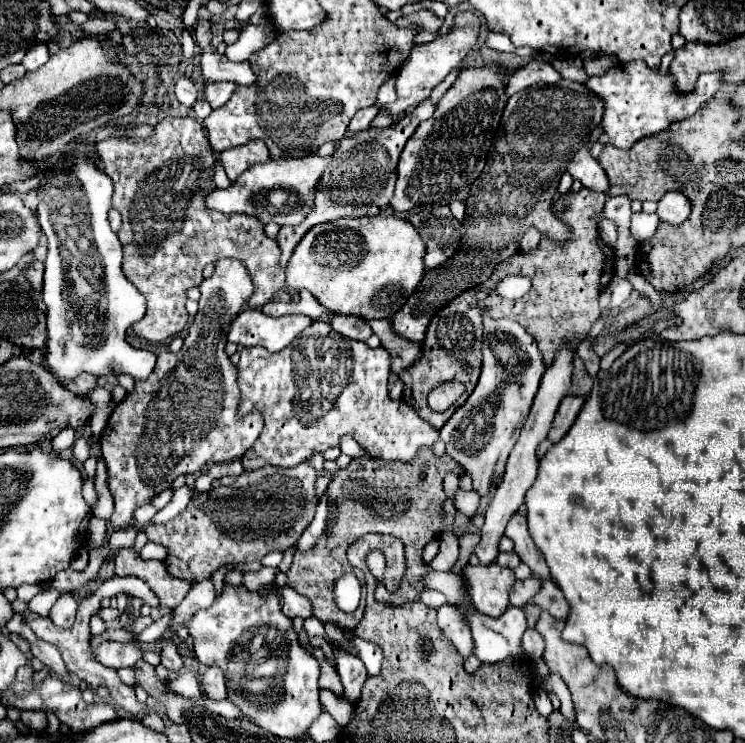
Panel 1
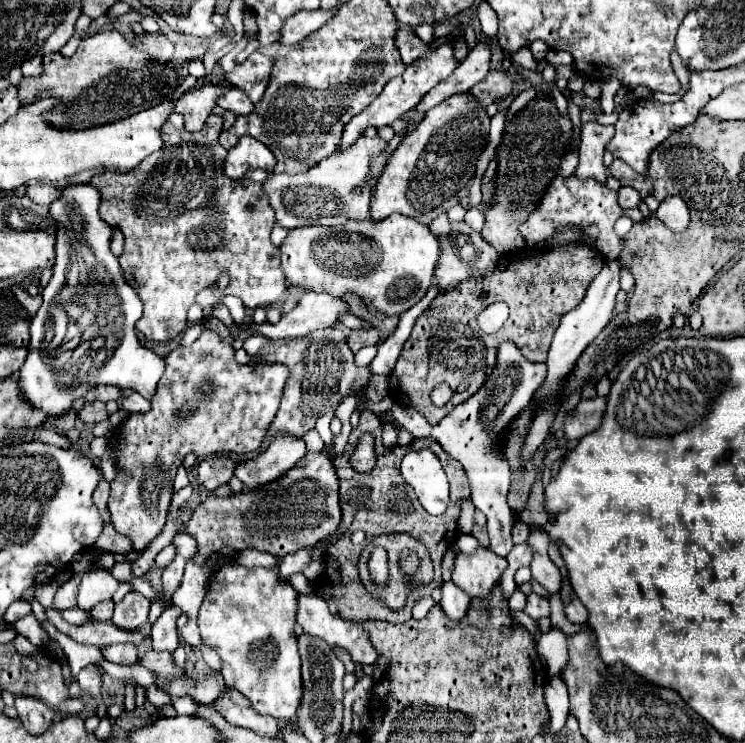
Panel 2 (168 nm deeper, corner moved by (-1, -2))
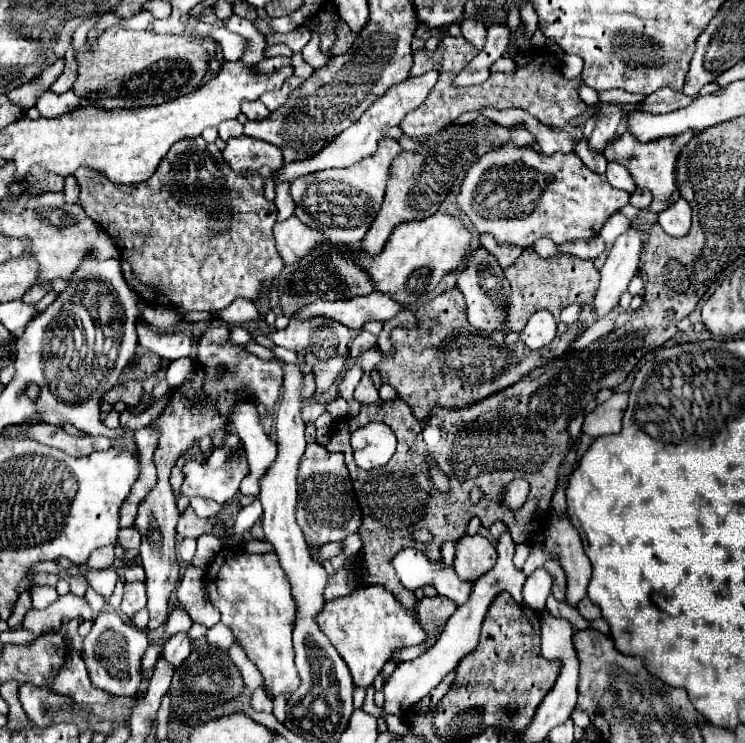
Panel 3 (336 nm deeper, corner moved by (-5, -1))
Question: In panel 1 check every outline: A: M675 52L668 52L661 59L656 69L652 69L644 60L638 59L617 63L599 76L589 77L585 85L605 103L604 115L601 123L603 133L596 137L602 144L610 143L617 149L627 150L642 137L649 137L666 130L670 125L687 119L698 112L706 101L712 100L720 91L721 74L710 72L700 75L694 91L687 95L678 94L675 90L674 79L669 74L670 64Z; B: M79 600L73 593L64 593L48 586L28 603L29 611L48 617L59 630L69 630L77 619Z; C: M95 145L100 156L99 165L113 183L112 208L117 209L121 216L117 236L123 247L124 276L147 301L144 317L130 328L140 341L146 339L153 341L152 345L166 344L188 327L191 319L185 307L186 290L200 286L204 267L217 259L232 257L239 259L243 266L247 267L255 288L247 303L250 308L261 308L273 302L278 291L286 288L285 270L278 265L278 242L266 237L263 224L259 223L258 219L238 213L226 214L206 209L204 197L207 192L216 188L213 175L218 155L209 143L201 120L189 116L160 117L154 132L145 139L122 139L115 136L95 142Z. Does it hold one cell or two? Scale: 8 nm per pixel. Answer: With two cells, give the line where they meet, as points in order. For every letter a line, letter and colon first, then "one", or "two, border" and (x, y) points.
A: one
B: two, border (65, 593), (53, 603), (47, 615)
C: one

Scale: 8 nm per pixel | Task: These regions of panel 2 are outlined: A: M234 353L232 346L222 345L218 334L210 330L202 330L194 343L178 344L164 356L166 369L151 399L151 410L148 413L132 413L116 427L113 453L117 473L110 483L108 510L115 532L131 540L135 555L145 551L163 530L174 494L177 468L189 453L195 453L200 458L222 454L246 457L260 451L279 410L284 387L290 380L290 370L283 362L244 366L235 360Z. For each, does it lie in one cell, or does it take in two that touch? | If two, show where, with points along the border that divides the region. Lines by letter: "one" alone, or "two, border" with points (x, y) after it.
A: one

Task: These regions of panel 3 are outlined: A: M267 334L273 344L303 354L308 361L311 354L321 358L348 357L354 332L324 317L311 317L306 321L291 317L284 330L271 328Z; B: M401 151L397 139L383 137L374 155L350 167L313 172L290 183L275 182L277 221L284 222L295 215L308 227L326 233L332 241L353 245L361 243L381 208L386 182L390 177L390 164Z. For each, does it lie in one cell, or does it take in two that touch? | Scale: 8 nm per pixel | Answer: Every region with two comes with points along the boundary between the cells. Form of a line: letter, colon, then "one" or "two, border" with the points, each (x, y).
A: one
B: two, border (290, 183), (288, 192), (294, 204), (294, 214)

